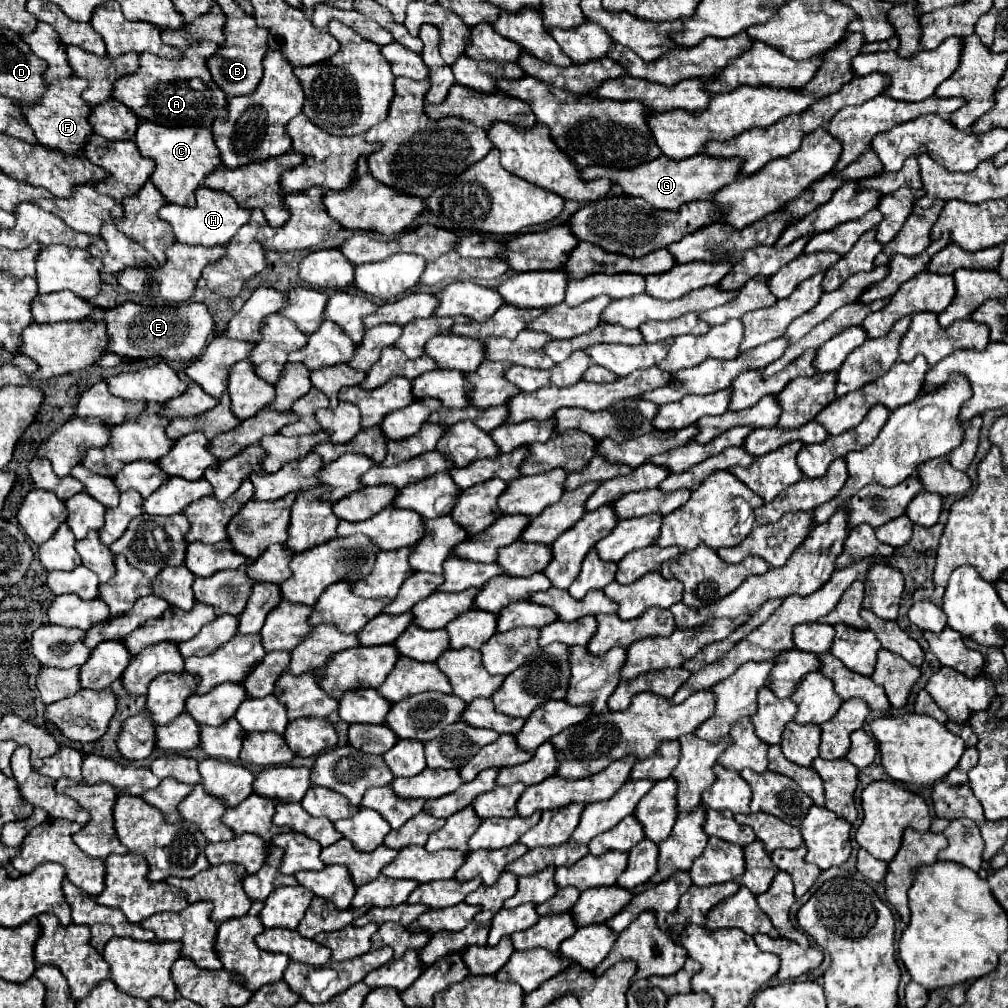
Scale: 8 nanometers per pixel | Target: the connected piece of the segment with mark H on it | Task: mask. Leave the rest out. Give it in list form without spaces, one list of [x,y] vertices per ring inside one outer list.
[[[198,187],[196,201],[198,203],[194,207],[182,207],[182,205],[168,203],[160,209],[160,217],[174,227],[174,235],[180,243],[208,245],[208,247],[228,245],[232,237],[238,233],[238,229],[250,219],[250,211],[238,207],[238,203],[222,191],[212,191],[210,187]]]

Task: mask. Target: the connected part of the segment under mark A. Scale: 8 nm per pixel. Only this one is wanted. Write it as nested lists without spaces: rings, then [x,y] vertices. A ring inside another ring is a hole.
[[[198,41],[190,43],[182,59],[164,59],[152,53],[140,55],[140,71],[134,75],[126,75],[116,81],[114,99],[130,107],[140,119],[148,119],[166,127],[212,127],[216,119],[226,119],[228,97],[216,83],[212,83],[212,75],[208,75],[208,55],[218,51],[216,43]]]

